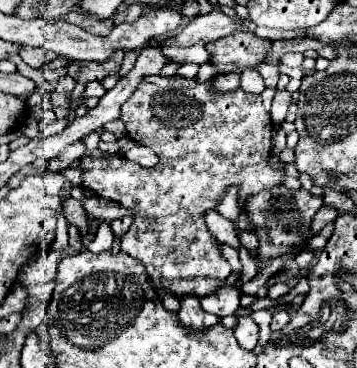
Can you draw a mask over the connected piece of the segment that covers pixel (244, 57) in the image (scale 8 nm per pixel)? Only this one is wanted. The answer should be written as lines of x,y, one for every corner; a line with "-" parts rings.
237,31
207,45
207,51
211,53
211,63
217,71
231,73
235,69
253,69
263,63
271,45
269,39
261,39
251,31

